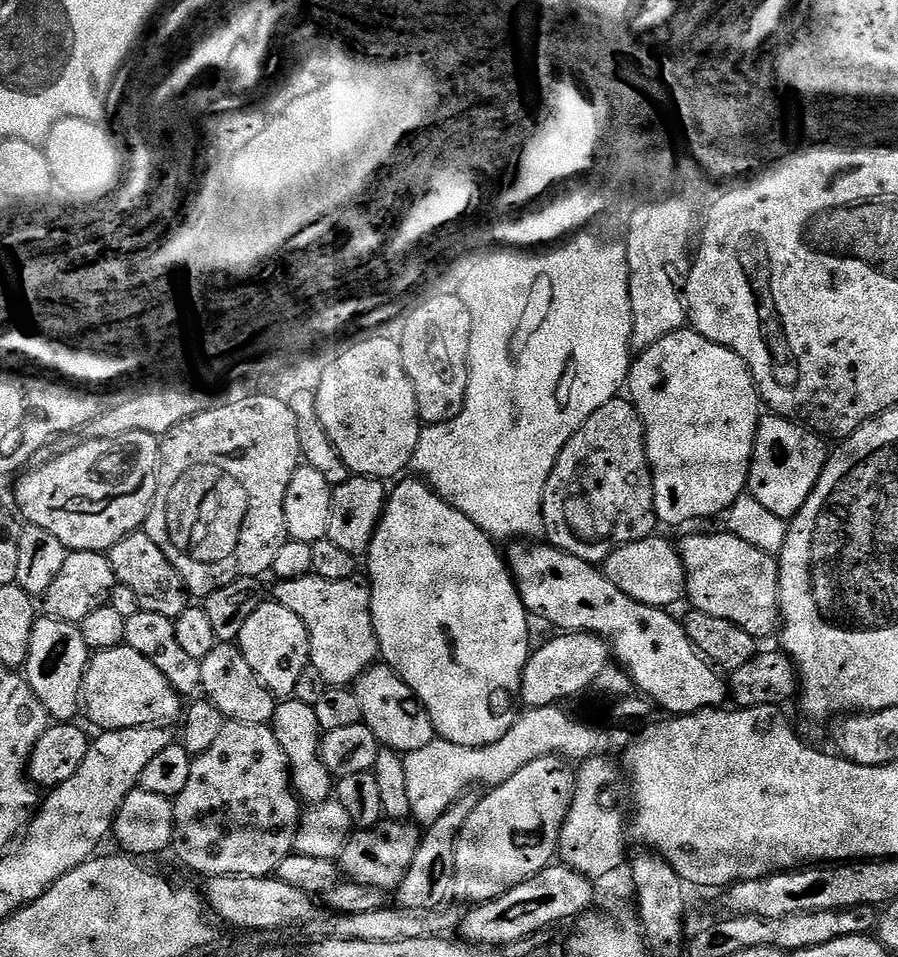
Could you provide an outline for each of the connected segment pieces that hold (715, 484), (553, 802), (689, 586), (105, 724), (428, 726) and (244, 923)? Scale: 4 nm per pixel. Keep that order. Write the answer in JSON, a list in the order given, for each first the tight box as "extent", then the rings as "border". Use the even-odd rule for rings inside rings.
[{"extent":[626,330,762,524],"border":[[[681,330],[662,338],[662,342],[654,342],[645,352],[639,353],[633,359],[632,369],[628,372],[626,385],[627,395],[632,405],[638,410],[641,422],[644,423],[644,444],[648,447],[648,464],[652,468],[652,481],[654,482],[654,510],[657,521],[664,524],[688,524],[691,520],[708,520],[711,516],[727,513],[736,499],[745,495],[748,486],[748,471],[752,465],[752,452],[756,448],[756,427],[762,419],[762,401],[756,390],[756,383],[752,381],[752,371],[746,366],[738,354],[728,348],[710,342],[702,334],[694,330]]]},{"extent":[452,755,575,906],"border":[[[557,755],[530,762],[506,782],[485,791],[456,843],[452,896],[469,900],[472,906],[484,904],[549,867],[557,859],[560,831],[575,793],[573,765]]]},{"extent":[679,530,782,638],"border":[[[721,530],[716,532],[713,536],[688,536],[684,541],[679,541],[680,557],[684,563],[684,578],[686,581],[686,596],[690,601],[692,599],[691,607],[702,614],[714,614],[714,618],[726,618],[726,622],[734,622],[734,626],[738,626],[742,630],[746,630],[746,634],[763,638],[763,636],[777,635],[778,629],[782,623],[780,618],[780,566],[777,557],[768,556],[762,550],[758,550],[755,546],[750,546],[750,542],[742,542],[742,538],[733,536],[727,531]]]},{"extent":[82,646,182,732],"border":[[[121,646],[105,652],[95,653],[89,659],[88,668],[84,672],[84,691],[82,693],[82,708],[97,724],[97,729],[109,732],[119,732],[121,728],[137,728],[154,724],[167,725],[181,715],[182,697],[177,694],[162,678],[162,670],[154,666],[138,650]]]},{"extent":[354,662,437,754],"border":[[[377,662],[356,679],[354,691],[358,698],[358,706],[362,706],[362,723],[374,730],[374,738],[385,749],[401,754],[420,750],[437,739],[434,726],[430,722],[430,714],[422,706],[422,702],[402,682],[397,672],[383,662]]]},{"extent":[206,875,317,932],"border":[[[275,875],[271,876],[213,876],[207,881],[206,904],[211,915],[217,921],[225,920],[232,928],[246,928],[250,932],[270,932],[274,928],[286,928],[290,924],[307,925],[308,921],[317,919],[317,901],[310,894],[282,882]]]}]

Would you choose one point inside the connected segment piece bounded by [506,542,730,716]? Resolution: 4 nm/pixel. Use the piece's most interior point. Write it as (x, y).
(648, 643)

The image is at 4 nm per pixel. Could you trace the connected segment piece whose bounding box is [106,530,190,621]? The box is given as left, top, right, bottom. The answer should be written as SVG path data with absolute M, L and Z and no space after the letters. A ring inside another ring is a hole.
M143 530L122 538L108 549L106 555L116 575L116 583L127 586L138 597L141 612L162 614L176 621L190 606L188 588L182 582L178 570L170 566L170 558L166 558L166 554L154 546L154 541Z

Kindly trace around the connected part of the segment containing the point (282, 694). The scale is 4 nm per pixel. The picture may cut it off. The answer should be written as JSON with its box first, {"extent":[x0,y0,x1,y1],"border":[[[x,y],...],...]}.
{"extent":[238,602,310,698],"border":[[[275,602],[262,603],[254,614],[250,614],[246,626],[242,626],[238,647],[246,662],[250,662],[250,670],[258,674],[258,678],[277,698],[288,698],[295,693],[298,678],[310,662],[308,631],[302,618],[298,618],[294,610],[286,610],[286,606]]]}

